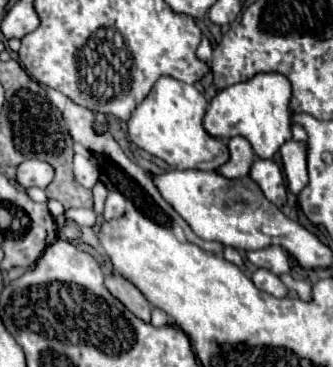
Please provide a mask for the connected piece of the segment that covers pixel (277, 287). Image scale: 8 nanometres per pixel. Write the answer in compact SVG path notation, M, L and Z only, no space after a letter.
M257 268L257 270L251 274L251 280L253 280L253 284L255 284L259 290L263 290L263 292L267 292L267 294L271 294L271 296L277 296L277 298L287 296L285 284L283 284L273 272L269 272L269 270Z

